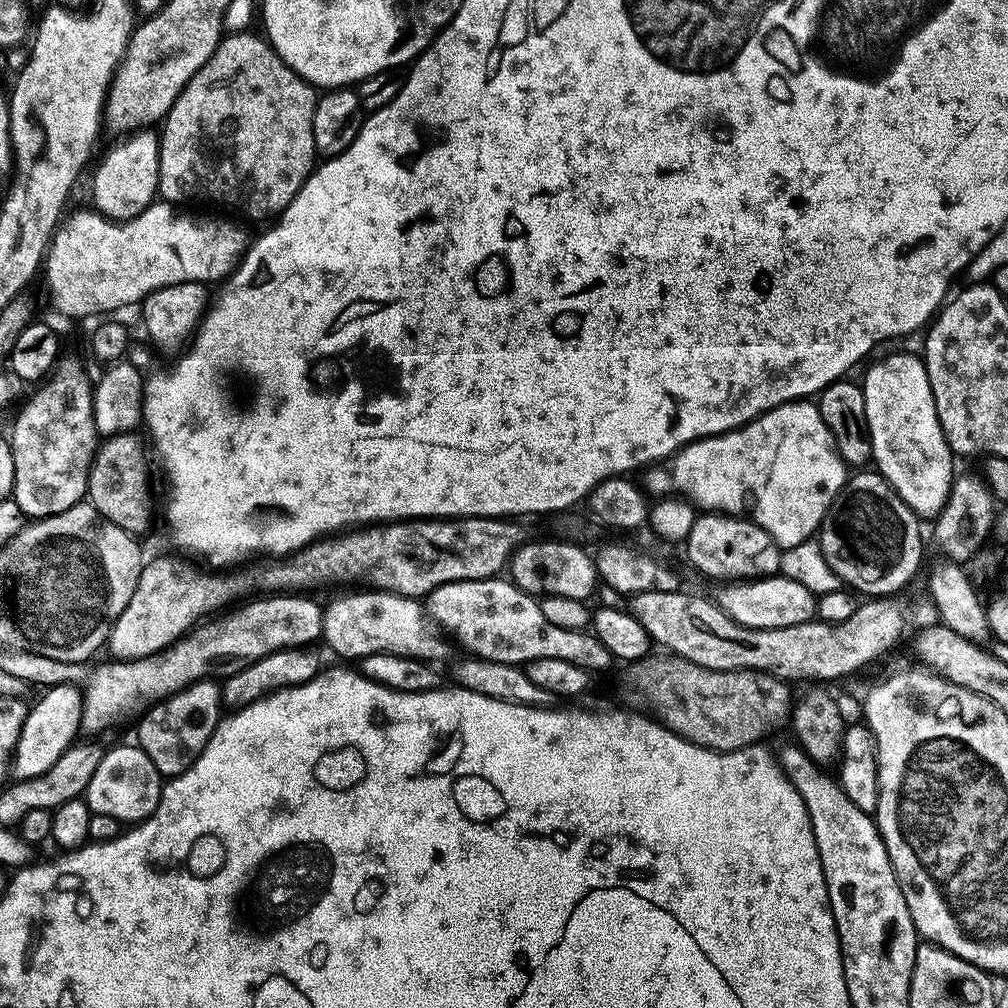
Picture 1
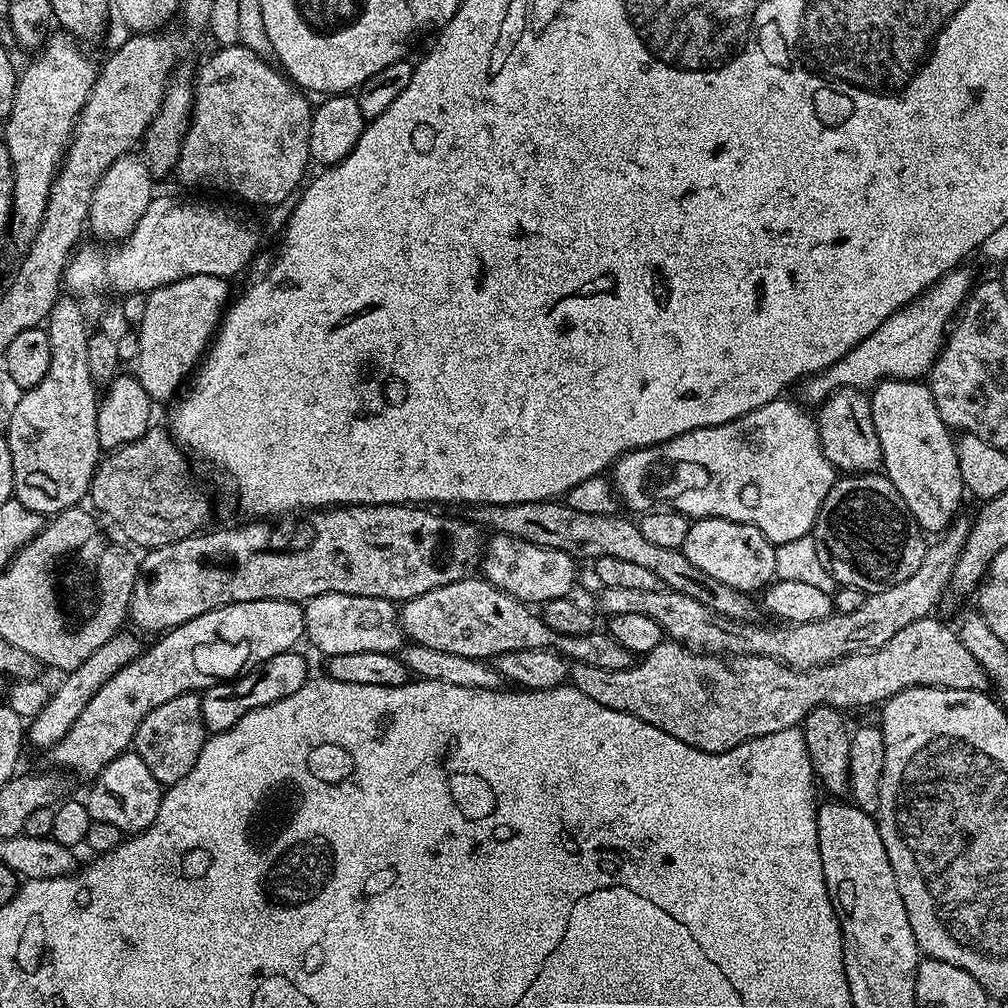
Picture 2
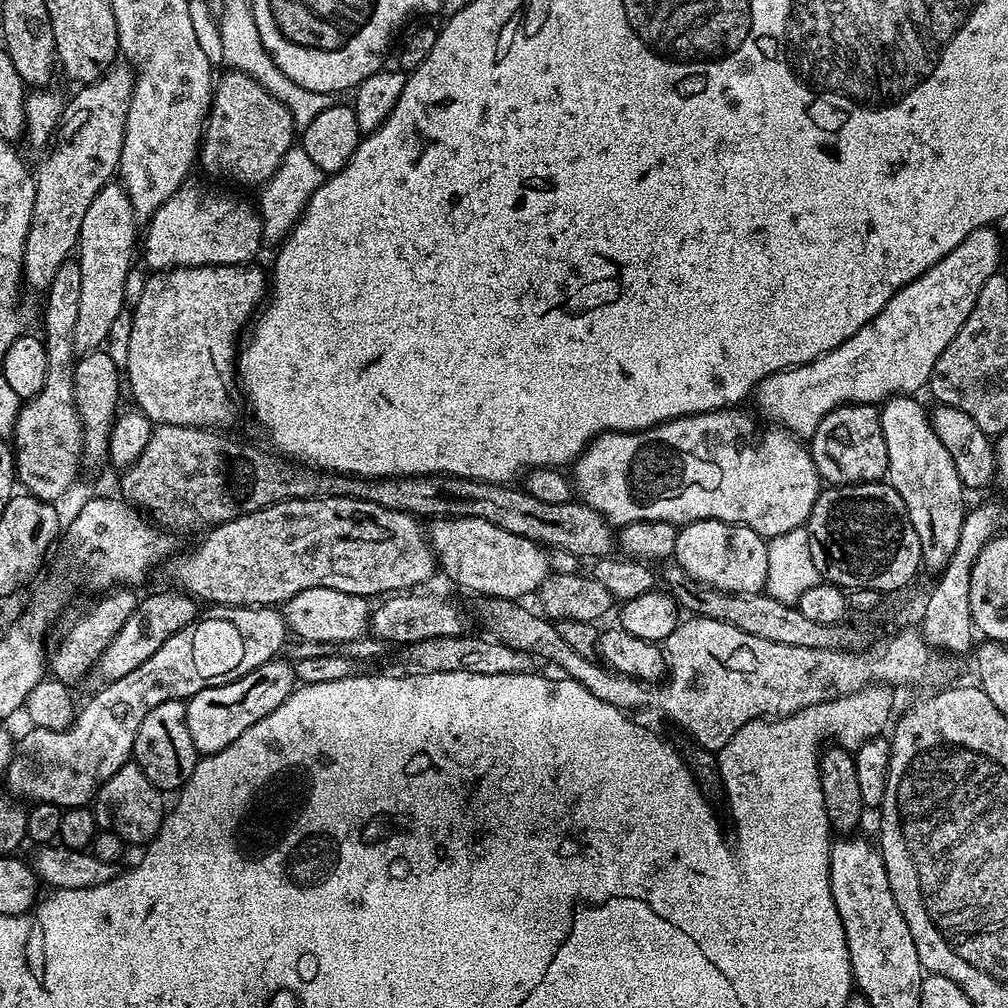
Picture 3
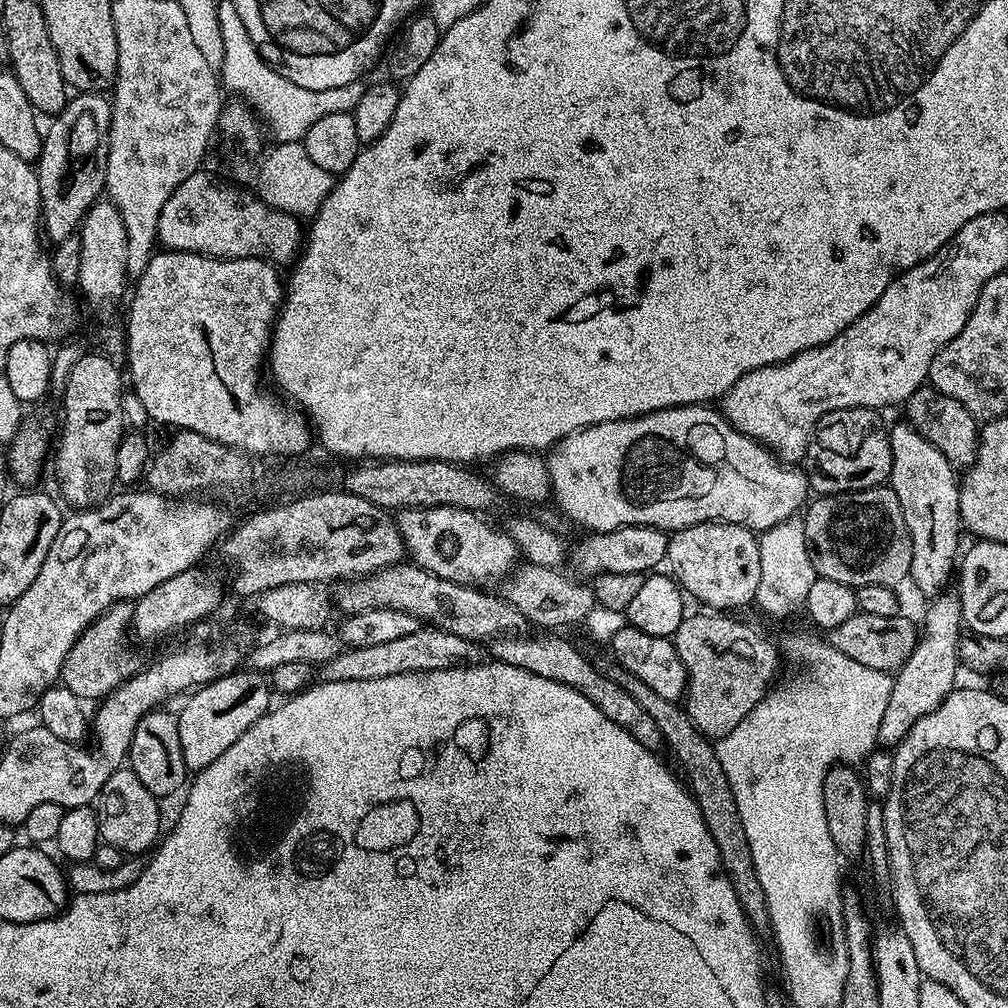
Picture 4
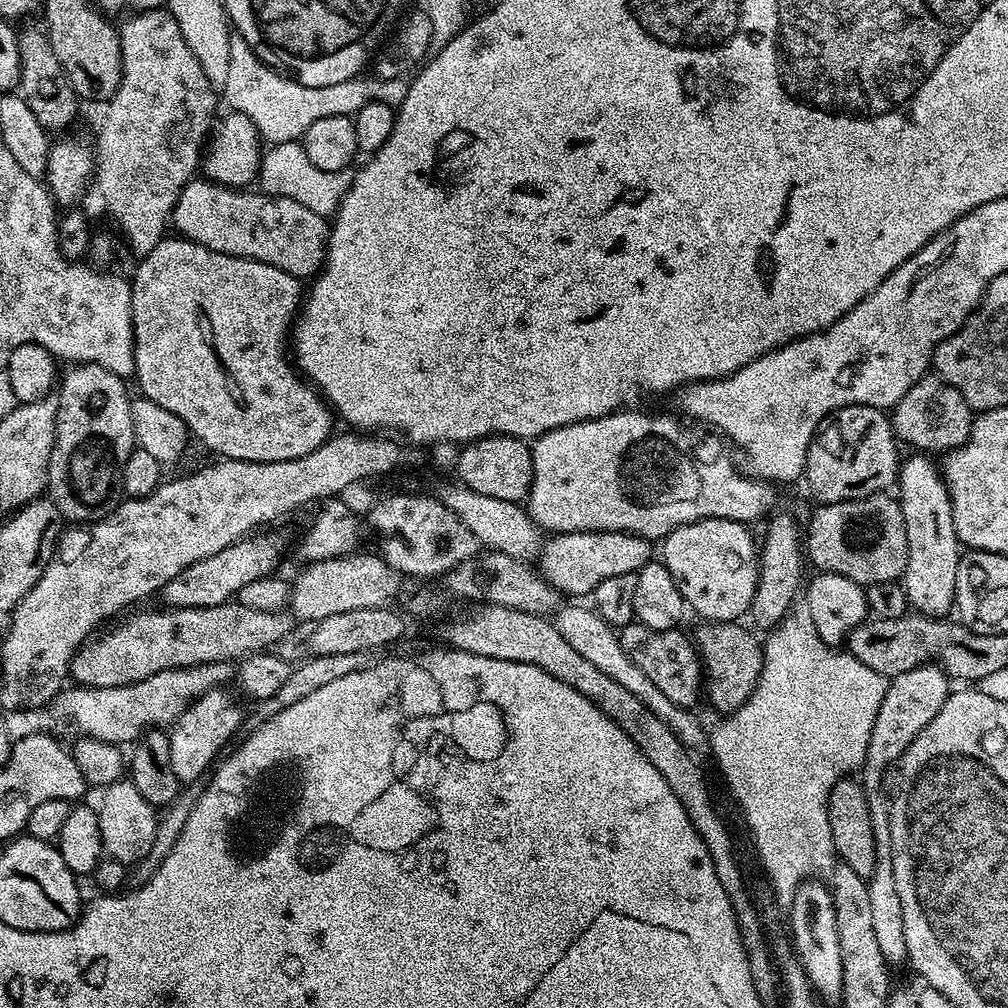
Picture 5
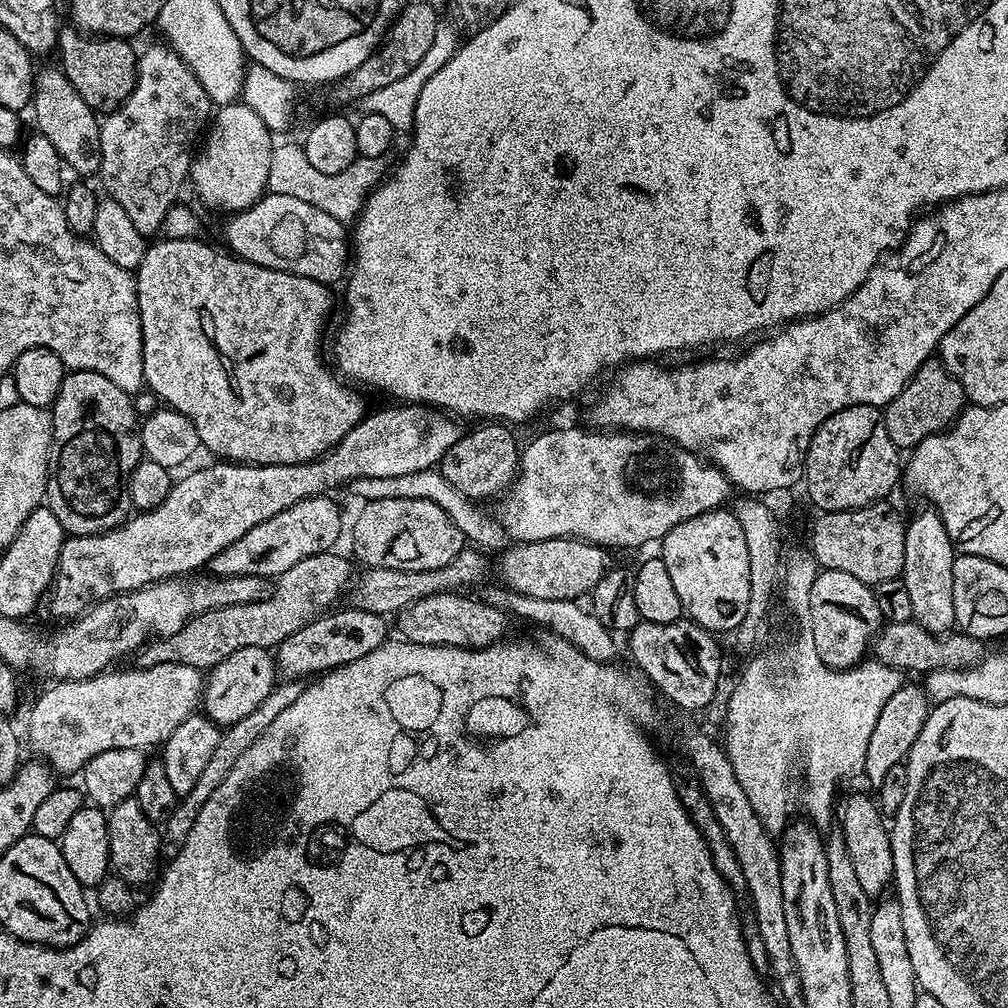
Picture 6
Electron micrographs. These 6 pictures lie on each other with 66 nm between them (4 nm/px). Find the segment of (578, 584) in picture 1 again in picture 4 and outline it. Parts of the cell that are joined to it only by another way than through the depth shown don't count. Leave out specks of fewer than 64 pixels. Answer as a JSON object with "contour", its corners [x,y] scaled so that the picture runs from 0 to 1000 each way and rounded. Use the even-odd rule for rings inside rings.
{"contour":[[[446,502],[402,504],[392,513],[404,551],[408,553],[413,563],[422,563],[424,567],[430,567],[439,575],[472,581],[483,580],[482,577],[486,575],[499,576],[514,560],[514,541],[504,533],[503,527],[496,525],[495,528],[490,521],[483,520],[480,515],[479,511],[464,508],[461,504]]]}

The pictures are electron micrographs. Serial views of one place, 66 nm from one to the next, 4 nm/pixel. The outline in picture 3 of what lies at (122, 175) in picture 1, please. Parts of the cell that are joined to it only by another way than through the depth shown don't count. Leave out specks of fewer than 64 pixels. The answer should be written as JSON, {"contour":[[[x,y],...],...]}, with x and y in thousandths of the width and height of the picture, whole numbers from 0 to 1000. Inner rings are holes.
{"contour":[[[108,181],[89,200],[77,243],[77,261],[81,268],[81,296],[77,296],[77,319],[73,321],[73,347],[76,351],[104,344],[103,336],[111,329],[119,310],[124,309],[125,272],[133,264],[131,249],[137,246],[137,219],[127,189],[118,181]]]}

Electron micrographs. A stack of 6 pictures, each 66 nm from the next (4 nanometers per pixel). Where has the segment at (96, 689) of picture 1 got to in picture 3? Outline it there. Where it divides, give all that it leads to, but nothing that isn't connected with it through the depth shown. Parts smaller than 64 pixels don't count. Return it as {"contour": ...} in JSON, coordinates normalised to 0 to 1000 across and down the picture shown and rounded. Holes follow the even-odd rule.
{"contour":[[[210,601],[206,608],[195,610],[177,629],[165,633],[161,641],[137,665],[129,665],[125,673],[117,673],[117,677],[109,677],[106,683],[100,683],[84,702],[77,706],[76,724],[65,726],[50,726],[36,728],[40,730],[24,730],[15,735],[14,749],[6,777],[7,785],[13,791],[23,792],[28,796],[56,798],[61,804],[84,801],[98,787],[99,781],[106,776],[121,760],[131,754],[133,732],[137,732],[137,720],[141,720],[141,712],[153,704],[153,700],[161,700],[161,696],[170,694],[186,695],[187,691],[204,685],[208,681],[220,681],[224,677],[243,671],[248,665],[260,661],[265,655],[275,652],[282,634],[287,634],[286,618],[282,616],[281,606],[270,601],[256,603],[224,603]]]}

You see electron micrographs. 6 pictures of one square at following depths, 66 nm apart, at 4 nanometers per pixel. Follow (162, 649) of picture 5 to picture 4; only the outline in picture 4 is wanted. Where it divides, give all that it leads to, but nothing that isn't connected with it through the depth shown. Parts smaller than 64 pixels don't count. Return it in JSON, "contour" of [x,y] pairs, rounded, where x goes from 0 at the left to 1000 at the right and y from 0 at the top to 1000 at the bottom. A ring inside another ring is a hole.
{"contour":[[[119,595],[112,603],[107,603],[93,616],[82,629],[80,629],[73,641],[69,645],[69,649],[65,649],[63,660],[60,666],[60,675],[62,679],[68,683],[80,696],[86,694],[102,695],[104,690],[109,689],[118,681],[124,679],[128,673],[134,671],[141,663],[141,657],[127,644],[127,631],[129,635],[129,624],[131,622],[131,614],[133,613],[134,598],[130,595]]]}

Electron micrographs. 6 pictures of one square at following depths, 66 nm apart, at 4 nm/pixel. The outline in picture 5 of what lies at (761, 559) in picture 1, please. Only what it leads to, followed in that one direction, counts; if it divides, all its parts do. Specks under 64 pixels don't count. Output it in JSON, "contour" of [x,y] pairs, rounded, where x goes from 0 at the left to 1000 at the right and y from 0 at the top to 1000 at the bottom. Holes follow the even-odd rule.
{"contour":[[[704,514],[703,516],[689,516],[684,520],[673,522],[665,531],[658,533],[659,552],[657,558],[661,565],[669,573],[673,585],[677,589],[680,600],[687,603],[698,617],[730,617],[734,610],[741,608],[746,601],[750,579],[753,577],[752,540],[746,537],[739,521],[732,516],[717,516]]]}

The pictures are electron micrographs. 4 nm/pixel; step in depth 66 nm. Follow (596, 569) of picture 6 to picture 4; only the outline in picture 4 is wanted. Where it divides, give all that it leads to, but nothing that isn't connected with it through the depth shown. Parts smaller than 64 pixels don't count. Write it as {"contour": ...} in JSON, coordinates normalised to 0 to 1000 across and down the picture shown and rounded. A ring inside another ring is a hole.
{"contour":[[[644,520],[610,524],[604,528],[589,528],[580,533],[580,536],[573,537],[571,545],[568,548],[566,545],[565,548],[565,556],[571,559],[572,565],[576,567],[574,570],[576,572],[583,571],[579,573],[590,573],[599,567],[643,569],[654,564],[663,555],[664,529]]]}

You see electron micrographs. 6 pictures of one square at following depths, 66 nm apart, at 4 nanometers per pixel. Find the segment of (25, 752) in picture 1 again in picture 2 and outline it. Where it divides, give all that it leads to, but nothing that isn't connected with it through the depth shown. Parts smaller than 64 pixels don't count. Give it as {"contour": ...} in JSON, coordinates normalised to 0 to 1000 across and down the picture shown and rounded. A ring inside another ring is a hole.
{"contour":[[[127,626],[116,627],[101,641],[97,641],[97,645],[93,645],[93,649],[89,649],[89,653],[85,653],[85,657],[81,657],[81,661],[77,661],[61,674],[63,676],[54,683],[47,697],[44,698],[43,704],[37,710],[31,711],[32,723],[27,723],[26,726],[29,735],[33,734],[38,741],[48,744],[53,738],[58,737],[66,726],[70,726],[78,719],[81,704],[85,704],[89,692],[93,692],[93,688],[97,688],[99,682],[105,677],[109,677],[109,673],[113,673],[113,669],[117,669],[117,665],[121,665],[139,651],[141,640],[139,640],[138,633],[140,634],[140,632],[134,626],[131,626],[132,628]]]}

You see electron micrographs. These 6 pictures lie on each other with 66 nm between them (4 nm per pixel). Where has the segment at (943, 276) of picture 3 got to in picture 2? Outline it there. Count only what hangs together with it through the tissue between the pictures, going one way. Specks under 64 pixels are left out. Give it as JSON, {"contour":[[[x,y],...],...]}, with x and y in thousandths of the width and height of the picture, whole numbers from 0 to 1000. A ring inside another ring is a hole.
{"contour":[[[959,265],[943,266],[938,273],[929,279],[917,293],[904,298],[898,306],[892,306],[887,313],[879,315],[851,343],[847,343],[827,363],[817,369],[801,374],[797,378],[798,393],[802,397],[816,399],[831,385],[851,385],[864,387],[880,375],[883,377],[913,377],[925,367],[925,360],[933,350],[942,322],[949,316],[960,291],[966,285],[966,277]]]}

